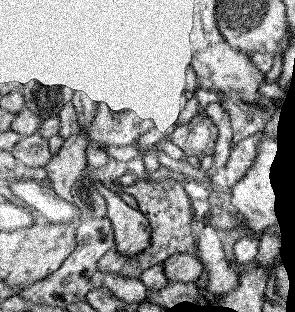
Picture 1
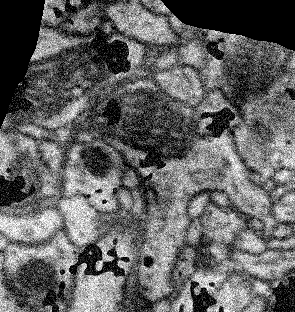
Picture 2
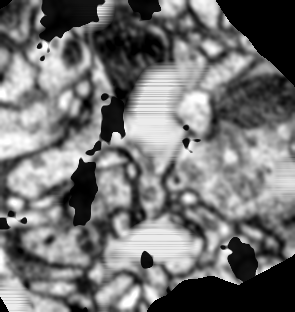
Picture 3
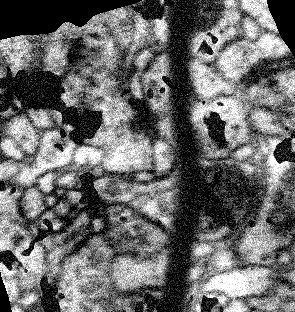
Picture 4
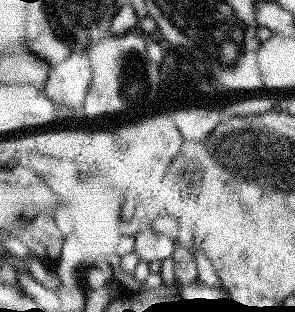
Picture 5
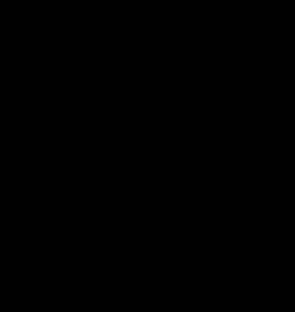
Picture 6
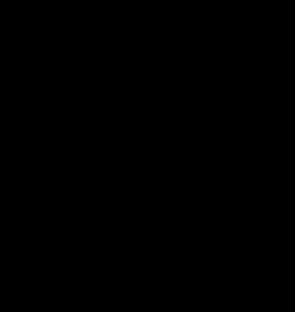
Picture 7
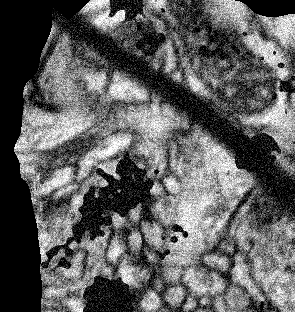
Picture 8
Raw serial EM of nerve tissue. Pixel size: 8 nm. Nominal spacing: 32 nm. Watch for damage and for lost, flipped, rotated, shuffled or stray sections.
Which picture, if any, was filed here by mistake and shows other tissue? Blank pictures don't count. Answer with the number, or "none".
1

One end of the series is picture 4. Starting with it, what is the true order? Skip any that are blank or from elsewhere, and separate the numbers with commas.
4, 3, 2, 5, 8

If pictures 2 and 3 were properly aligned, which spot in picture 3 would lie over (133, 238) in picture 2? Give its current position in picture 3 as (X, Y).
(43, 136)

